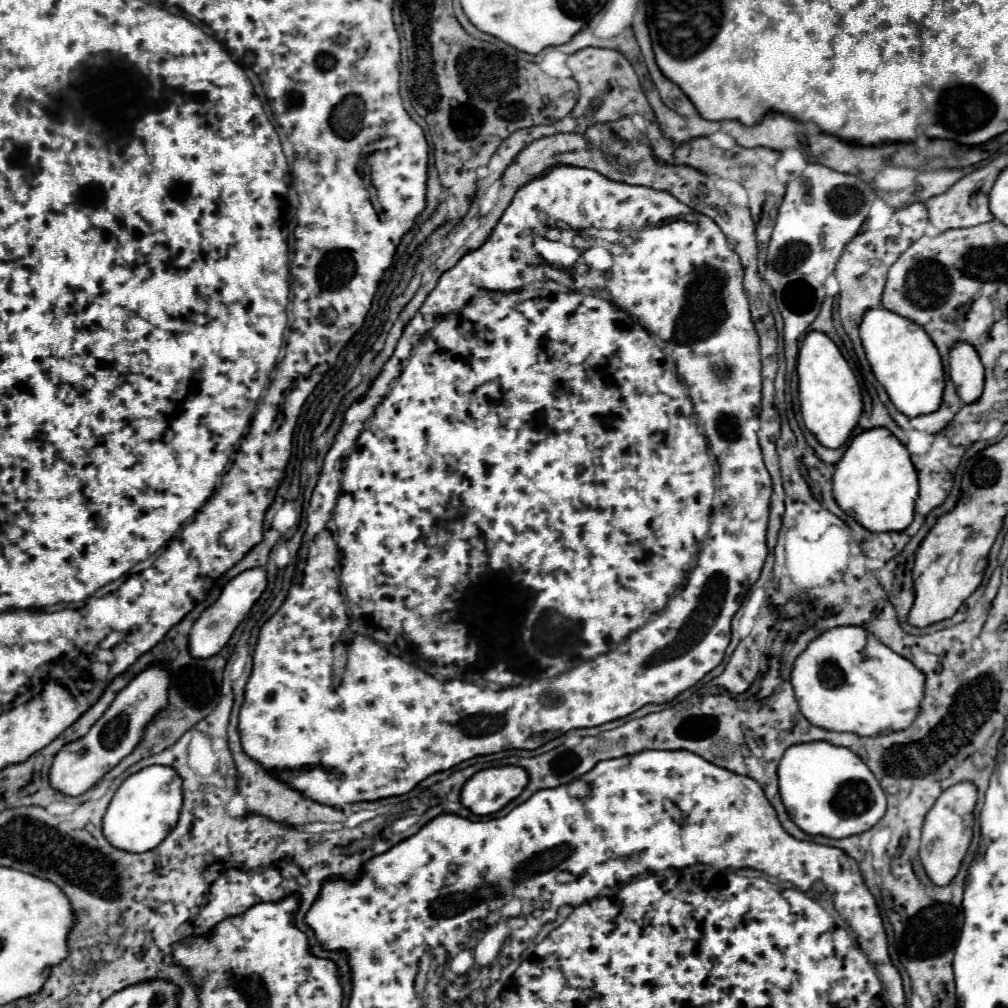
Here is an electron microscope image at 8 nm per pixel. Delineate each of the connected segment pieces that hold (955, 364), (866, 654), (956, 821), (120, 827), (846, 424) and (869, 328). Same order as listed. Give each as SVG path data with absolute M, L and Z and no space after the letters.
M955 342L949 352L949 376L957 388L959 398L969 404L975 402L983 392L983 364L977 350L967 342Z
M861 626L833 628L815 638L795 660L791 684L803 716L813 726L869 738L907 730L925 696L925 674Z
M959 782L951 788L947 788L925 816L919 856L921 856L921 864L927 872L927 876L937 886L949 884L955 878L955 874L959 872L959 866L971 844L975 804L977 804L977 786L973 786L973 782Z
M149 766L131 774L115 792L105 818L103 834L105 838L121 850L127 852L149 852L157 848L169 832L177 826L183 806L183 782L177 770L169 766Z
M809 332L799 348L797 356L797 376L799 376L799 404L801 416L807 430L825 446L839 448L849 438L851 430L863 412L859 384L841 356L835 342L823 332Z
M873 308L865 312L865 318L861 322L861 340L875 378L887 390L891 402L899 412L913 418L931 414L941 406L945 388L943 364L933 340L921 326L891 310Z

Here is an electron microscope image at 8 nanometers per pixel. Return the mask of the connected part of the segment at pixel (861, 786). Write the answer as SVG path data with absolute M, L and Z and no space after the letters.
M829 742L795 744L783 754L777 774L791 820L811 836L849 838L871 830L887 812L885 792L877 778L849 748Z

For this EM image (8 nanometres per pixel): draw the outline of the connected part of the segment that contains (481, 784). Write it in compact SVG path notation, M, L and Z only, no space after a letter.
M499 766L477 772L463 786L461 802L477 816L499 812L517 798L529 784L529 774L521 766Z

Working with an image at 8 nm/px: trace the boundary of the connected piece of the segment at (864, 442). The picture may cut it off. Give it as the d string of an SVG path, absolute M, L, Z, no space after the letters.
M871 428L857 434L843 458L835 464L833 472L833 496L839 508L849 514L855 522L871 532L901 532L913 520L913 506L917 500L917 472L911 464L907 448L887 430L887 428Z

